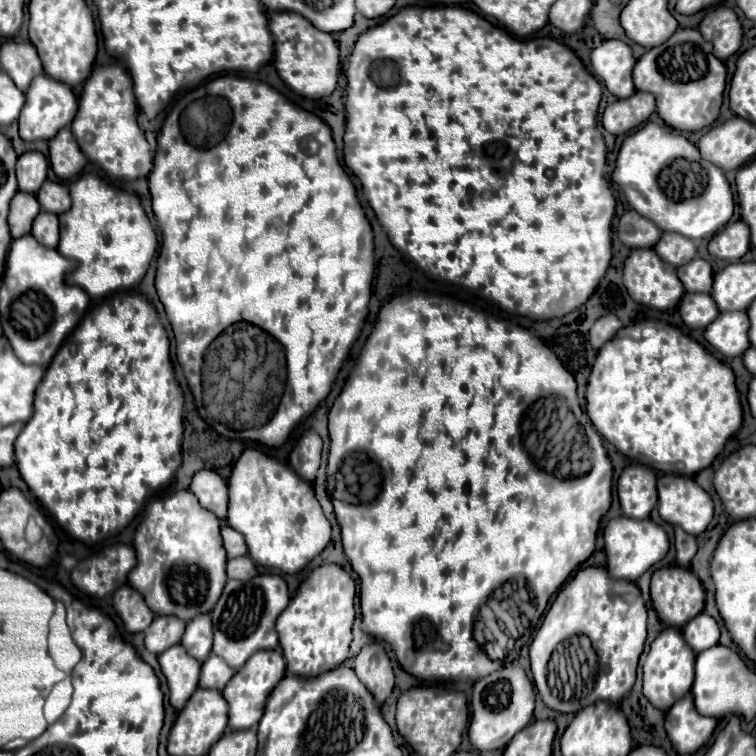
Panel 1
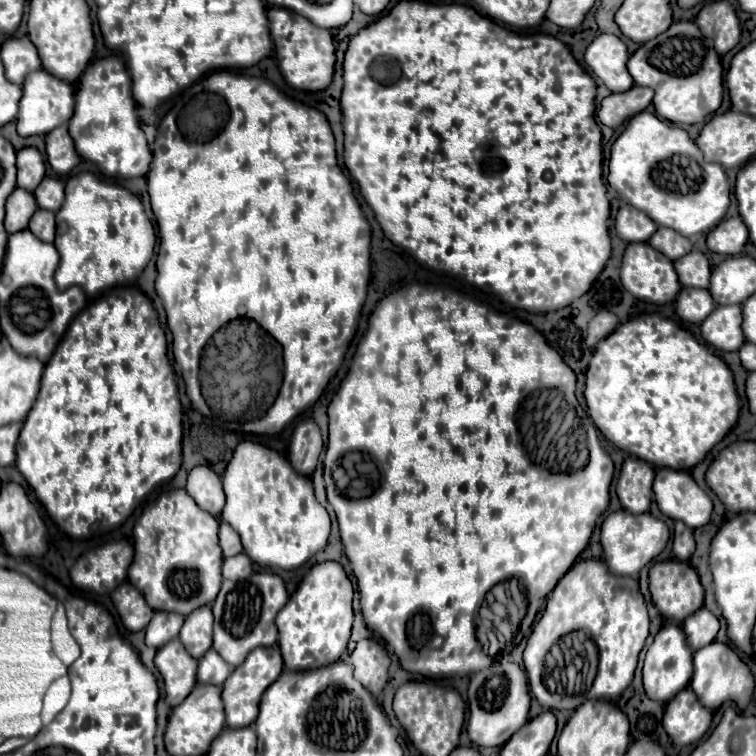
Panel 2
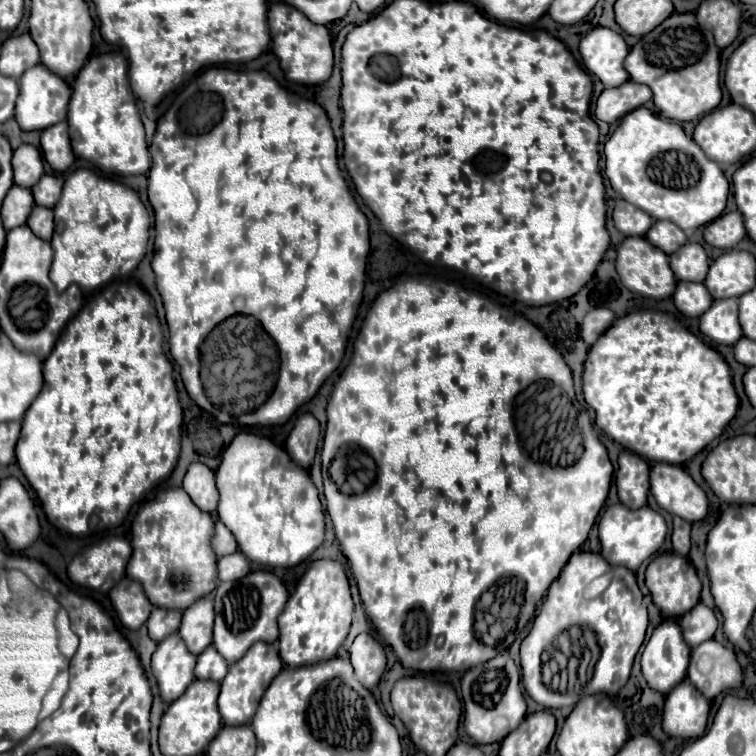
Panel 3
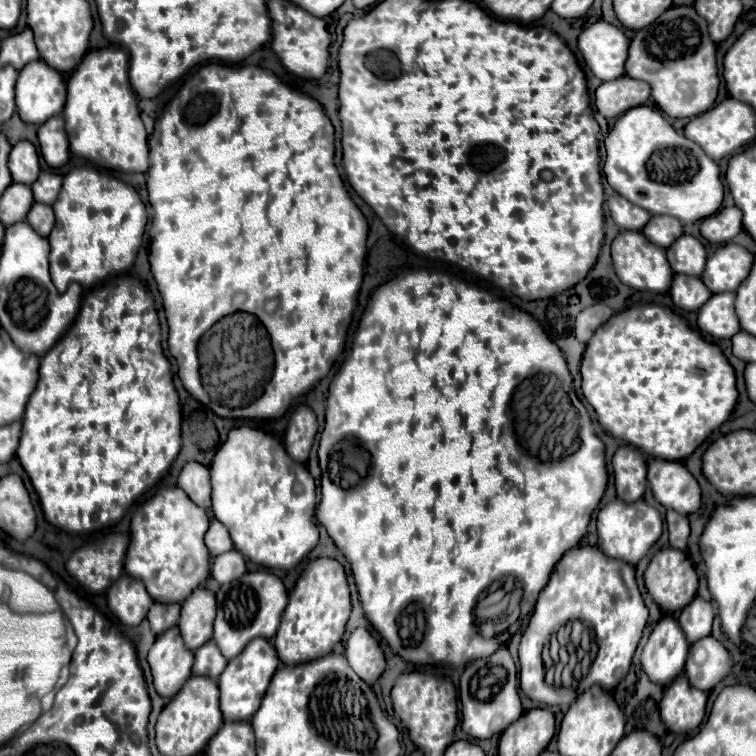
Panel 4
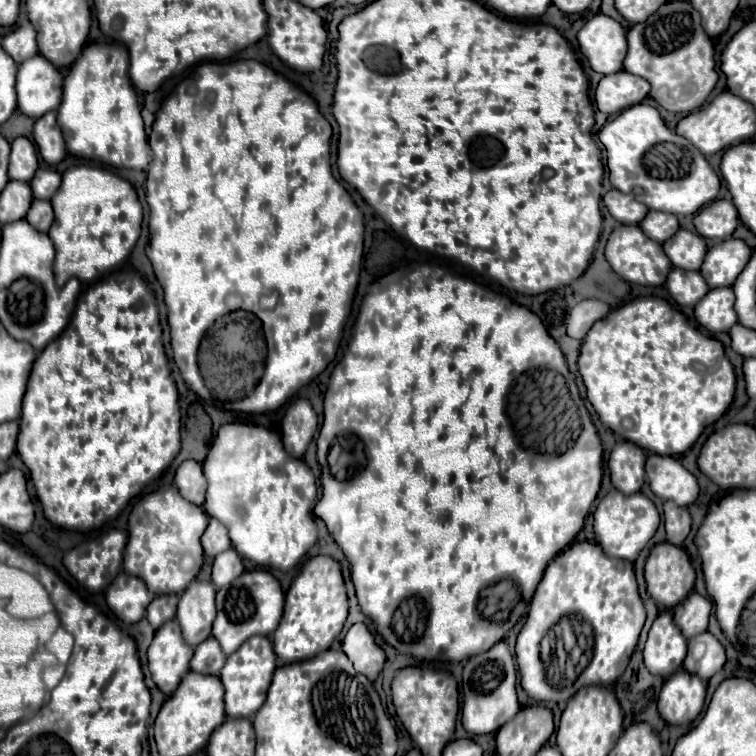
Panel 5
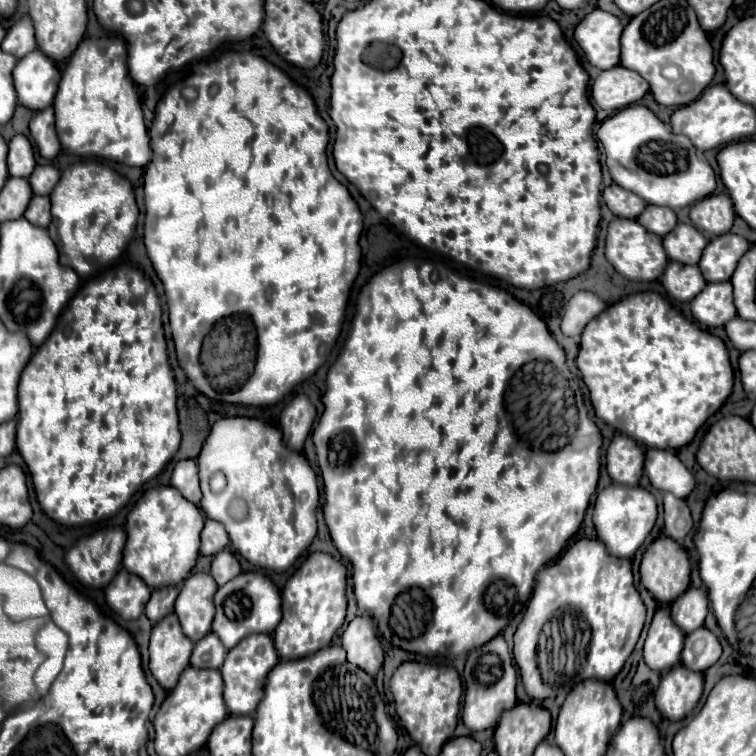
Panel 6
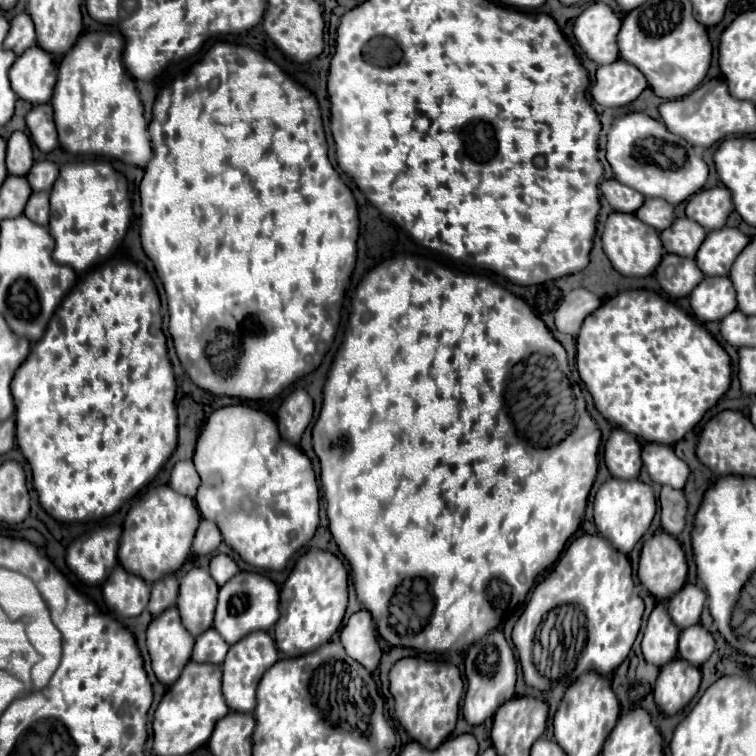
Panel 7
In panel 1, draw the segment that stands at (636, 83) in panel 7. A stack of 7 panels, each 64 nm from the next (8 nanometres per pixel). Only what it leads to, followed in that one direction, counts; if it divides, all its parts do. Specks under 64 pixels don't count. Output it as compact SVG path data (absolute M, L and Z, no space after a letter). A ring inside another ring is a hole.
M636 92L626 100L616 100L608 104L602 116L602 124L606 132L620 136L640 128L640 124L644 124L644 120L650 120L654 112L656 112L654 96L648 92Z

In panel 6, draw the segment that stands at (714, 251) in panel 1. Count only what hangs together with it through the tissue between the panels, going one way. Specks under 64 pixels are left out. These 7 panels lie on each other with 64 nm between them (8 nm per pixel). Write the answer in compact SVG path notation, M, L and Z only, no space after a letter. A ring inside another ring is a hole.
M712 194L704 200L698 200L690 210L692 224L708 236L728 234L734 224L734 218L734 204L726 194Z

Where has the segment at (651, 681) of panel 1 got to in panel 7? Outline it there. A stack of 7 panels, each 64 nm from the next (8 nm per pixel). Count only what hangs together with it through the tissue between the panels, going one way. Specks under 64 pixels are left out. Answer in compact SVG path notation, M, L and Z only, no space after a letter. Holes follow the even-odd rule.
M658 604L648 618L648 626L642 638L642 652L646 662L658 668L672 662L678 654L678 636L680 636L680 628L672 624L666 606Z

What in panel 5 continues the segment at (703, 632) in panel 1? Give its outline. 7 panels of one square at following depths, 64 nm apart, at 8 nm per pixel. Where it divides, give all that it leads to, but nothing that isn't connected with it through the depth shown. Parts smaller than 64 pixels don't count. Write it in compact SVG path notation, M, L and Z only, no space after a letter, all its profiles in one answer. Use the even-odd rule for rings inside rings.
M692 592L682 604L674 608L674 620L684 632L684 636L692 638L708 630L710 612L712 612L712 602L700 596L698 592Z

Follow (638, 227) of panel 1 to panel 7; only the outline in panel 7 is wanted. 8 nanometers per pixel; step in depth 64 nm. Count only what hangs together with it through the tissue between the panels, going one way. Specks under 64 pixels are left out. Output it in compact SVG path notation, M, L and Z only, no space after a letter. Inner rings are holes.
M606 180L600 184L600 192L602 196L608 200L608 204L612 206L614 212L624 212L624 214L634 214L640 204L644 204L644 196L624 184L620 184L618 180Z

